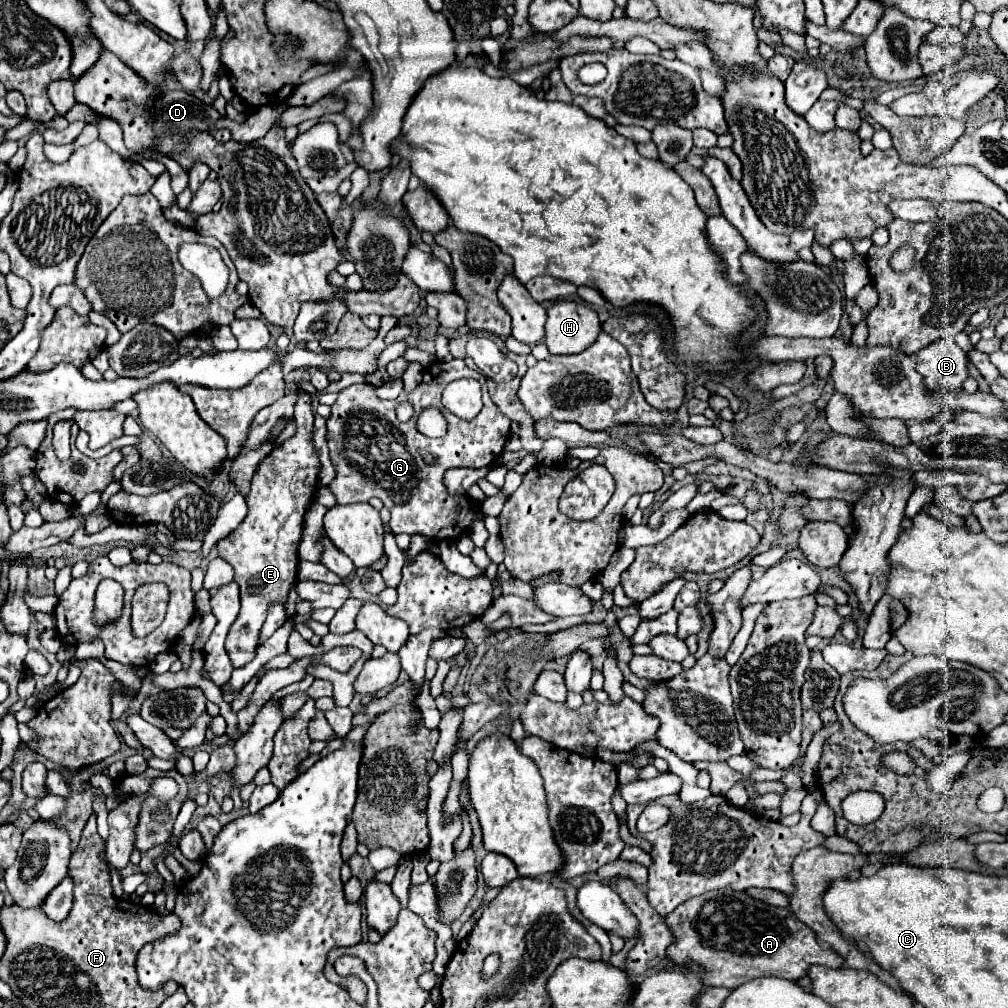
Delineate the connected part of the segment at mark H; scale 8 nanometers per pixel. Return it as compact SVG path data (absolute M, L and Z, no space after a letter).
M558 300L548 308L544 344L550 354L578 354L596 340L598 332L598 314L586 304Z

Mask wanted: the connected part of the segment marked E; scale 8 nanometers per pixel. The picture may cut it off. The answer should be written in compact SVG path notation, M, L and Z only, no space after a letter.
M298 388L298 402L294 406L294 420L298 432L294 438L286 440L282 446L274 448L256 468L252 478L252 488L246 496L248 502L248 516L244 522L228 534L224 540L218 542L218 556L224 558L234 568L234 582L240 586L240 600L242 608L232 624L226 650L232 658L234 668L248 664L254 658L254 650L258 646L256 634L266 618L266 608L270 600L284 602L288 598L290 586L296 582L298 570L298 542L302 534L302 518L308 510L310 502L316 494L316 482L320 472L320 460L310 444L312 438L312 396Z

